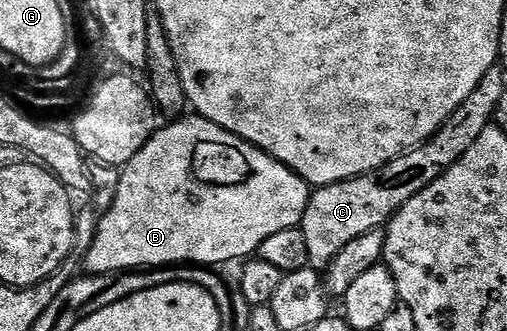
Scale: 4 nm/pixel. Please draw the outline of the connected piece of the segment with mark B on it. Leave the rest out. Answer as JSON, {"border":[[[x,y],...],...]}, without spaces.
{"border":[[[196,113],[190,114],[188,117],[177,117],[166,123],[169,123],[166,127],[161,125],[154,130],[147,145],[143,145],[143,149],[139,149],[139,153],[135,153],[135,157],[131,157],[131,161],[126,163],[120,172],[120,179],[111,195],[113,208],[102,217],[101,224],[97,227],[97,236],[94,237],[93,244],[90,245],[89,252],[85,255],[84,270],[88,274],[104,277],[108,271],[125,273],[130,269],[160,269],[166,265],[217,265],[213,263],[229,263],[232,259],[244,261],[256,256],[259,245],[263,241],[267,241],[267,237],[271,237],[271,233],[279,233],[283,229],[301,226],[301,218],[309,204],[311,188],[290,167],[271,158],[266,151],[259,150],[255,144],[249,143],[237,135],[232,135],[227,129],[215,125],[209,119],[202,119]]]}

